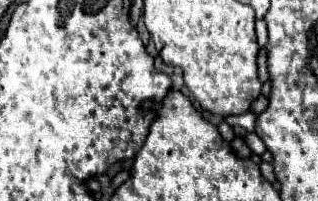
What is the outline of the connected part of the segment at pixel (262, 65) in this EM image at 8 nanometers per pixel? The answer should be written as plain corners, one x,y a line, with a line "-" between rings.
261,49
261,51
259,51
257,64
259,79
261,79
261,83
265,83
269,78
267,64
267,49

